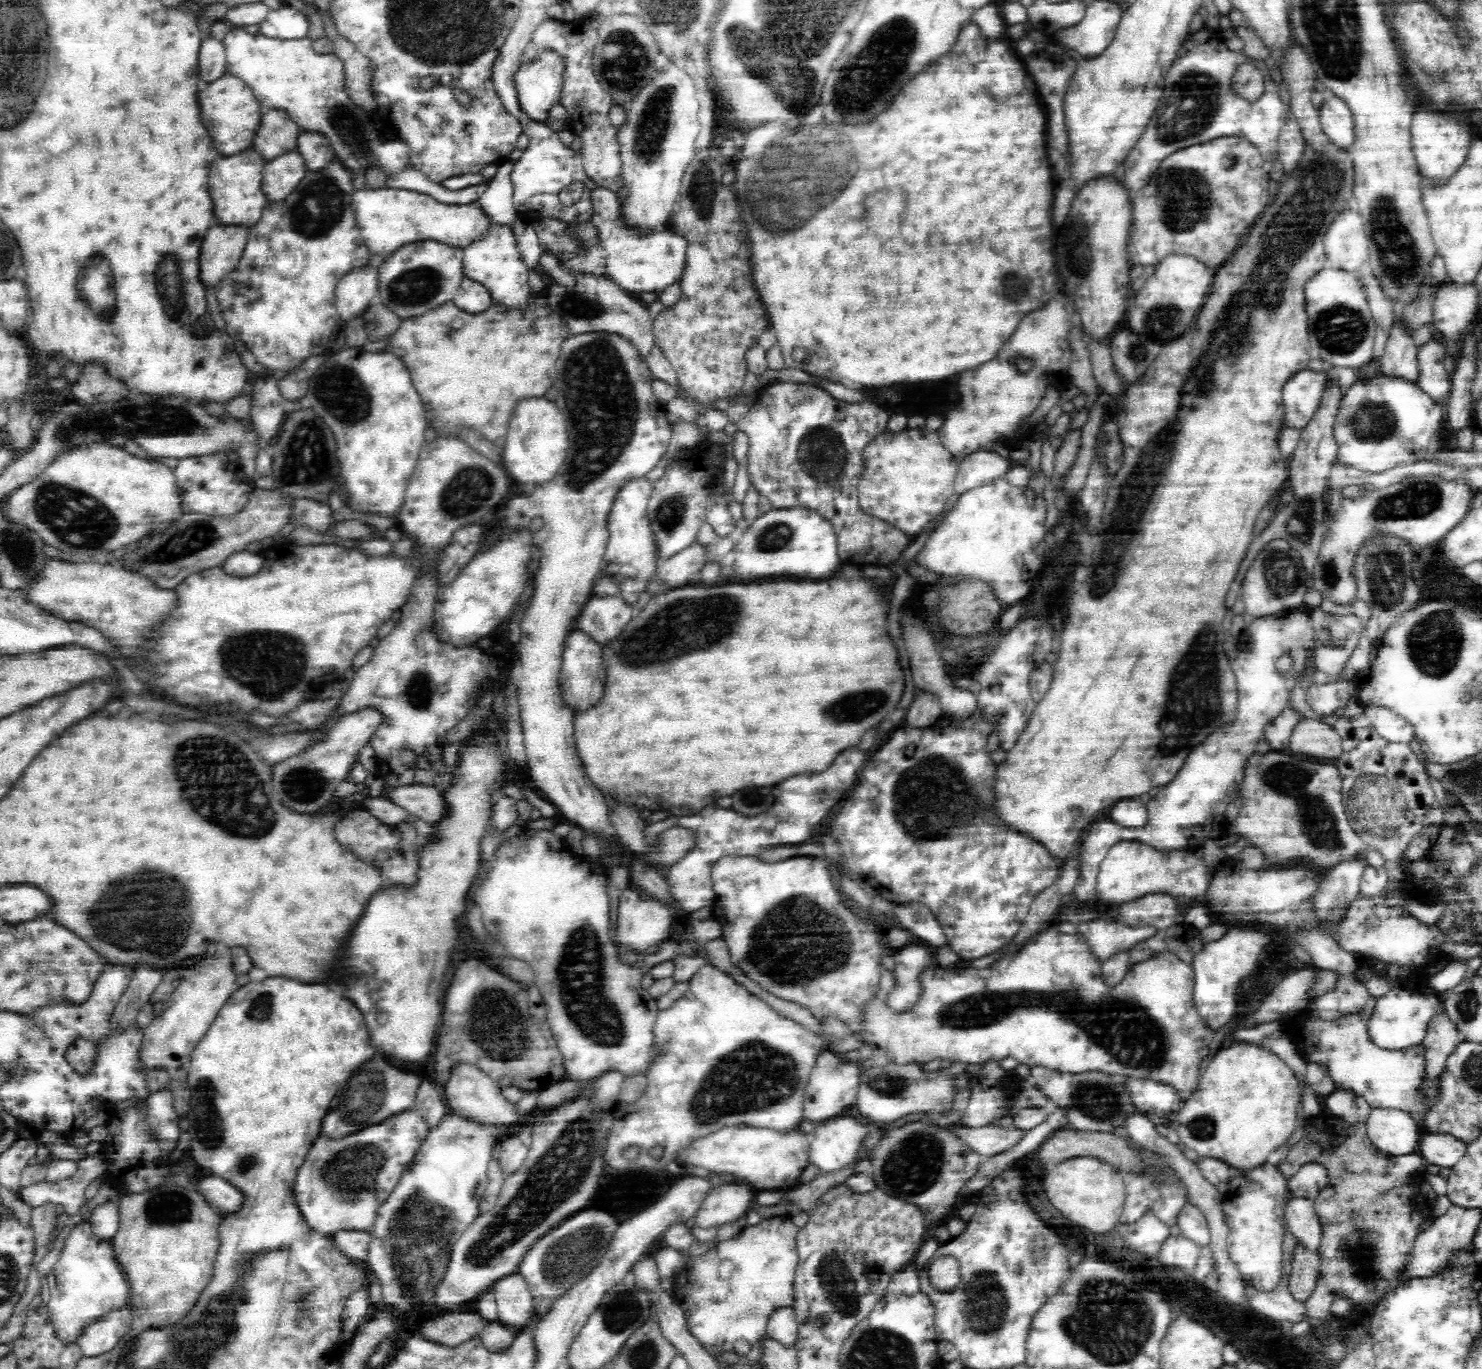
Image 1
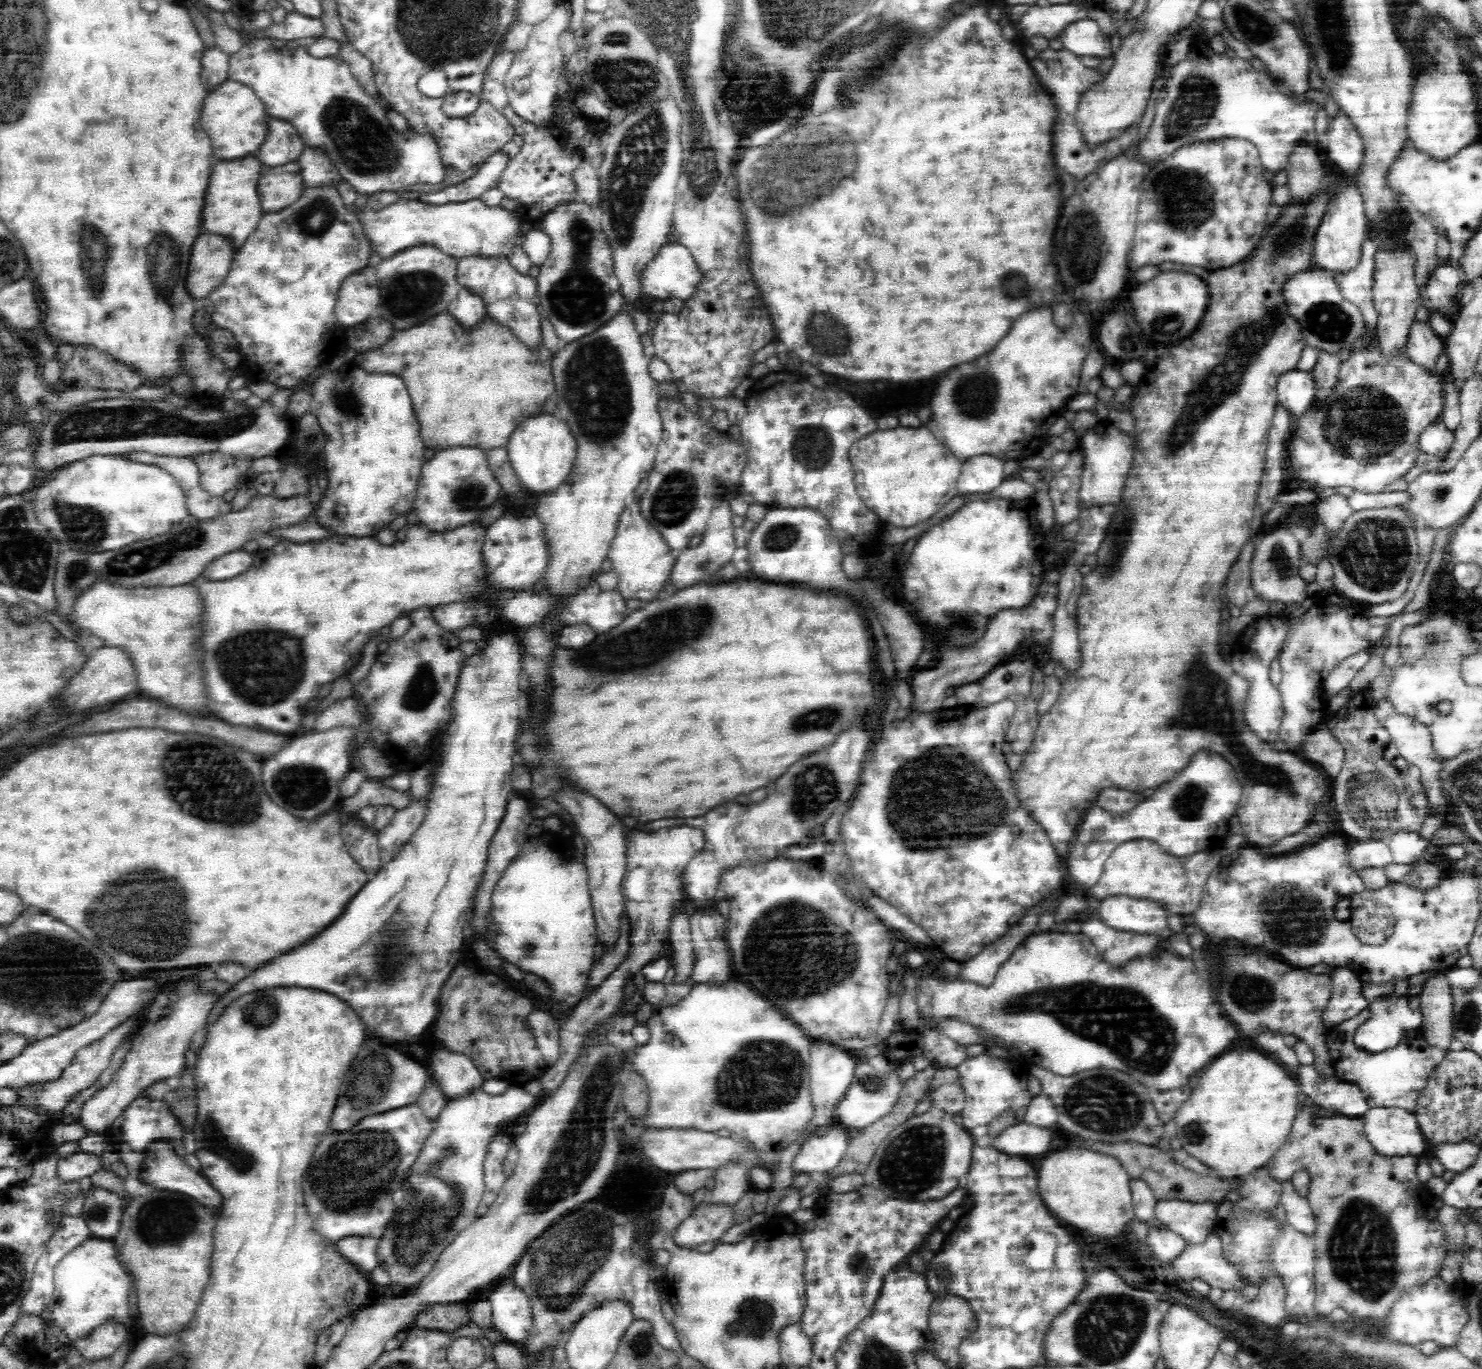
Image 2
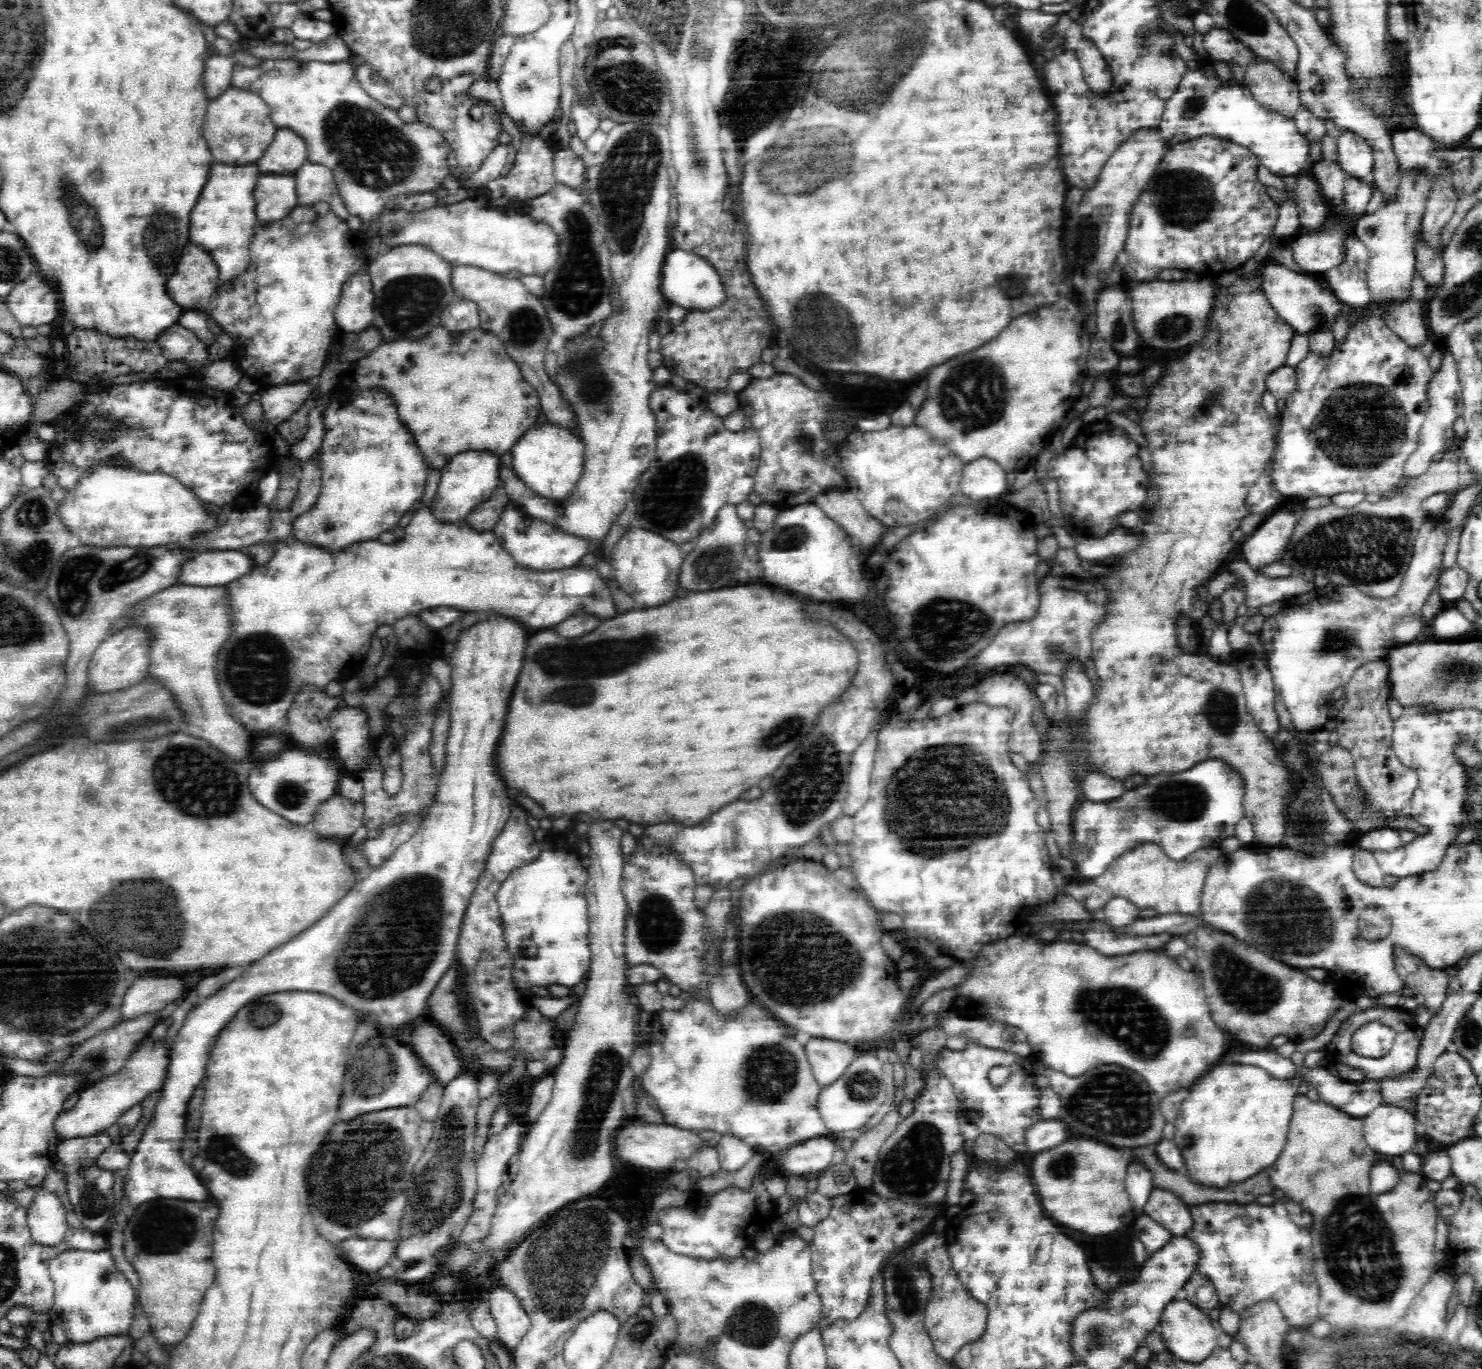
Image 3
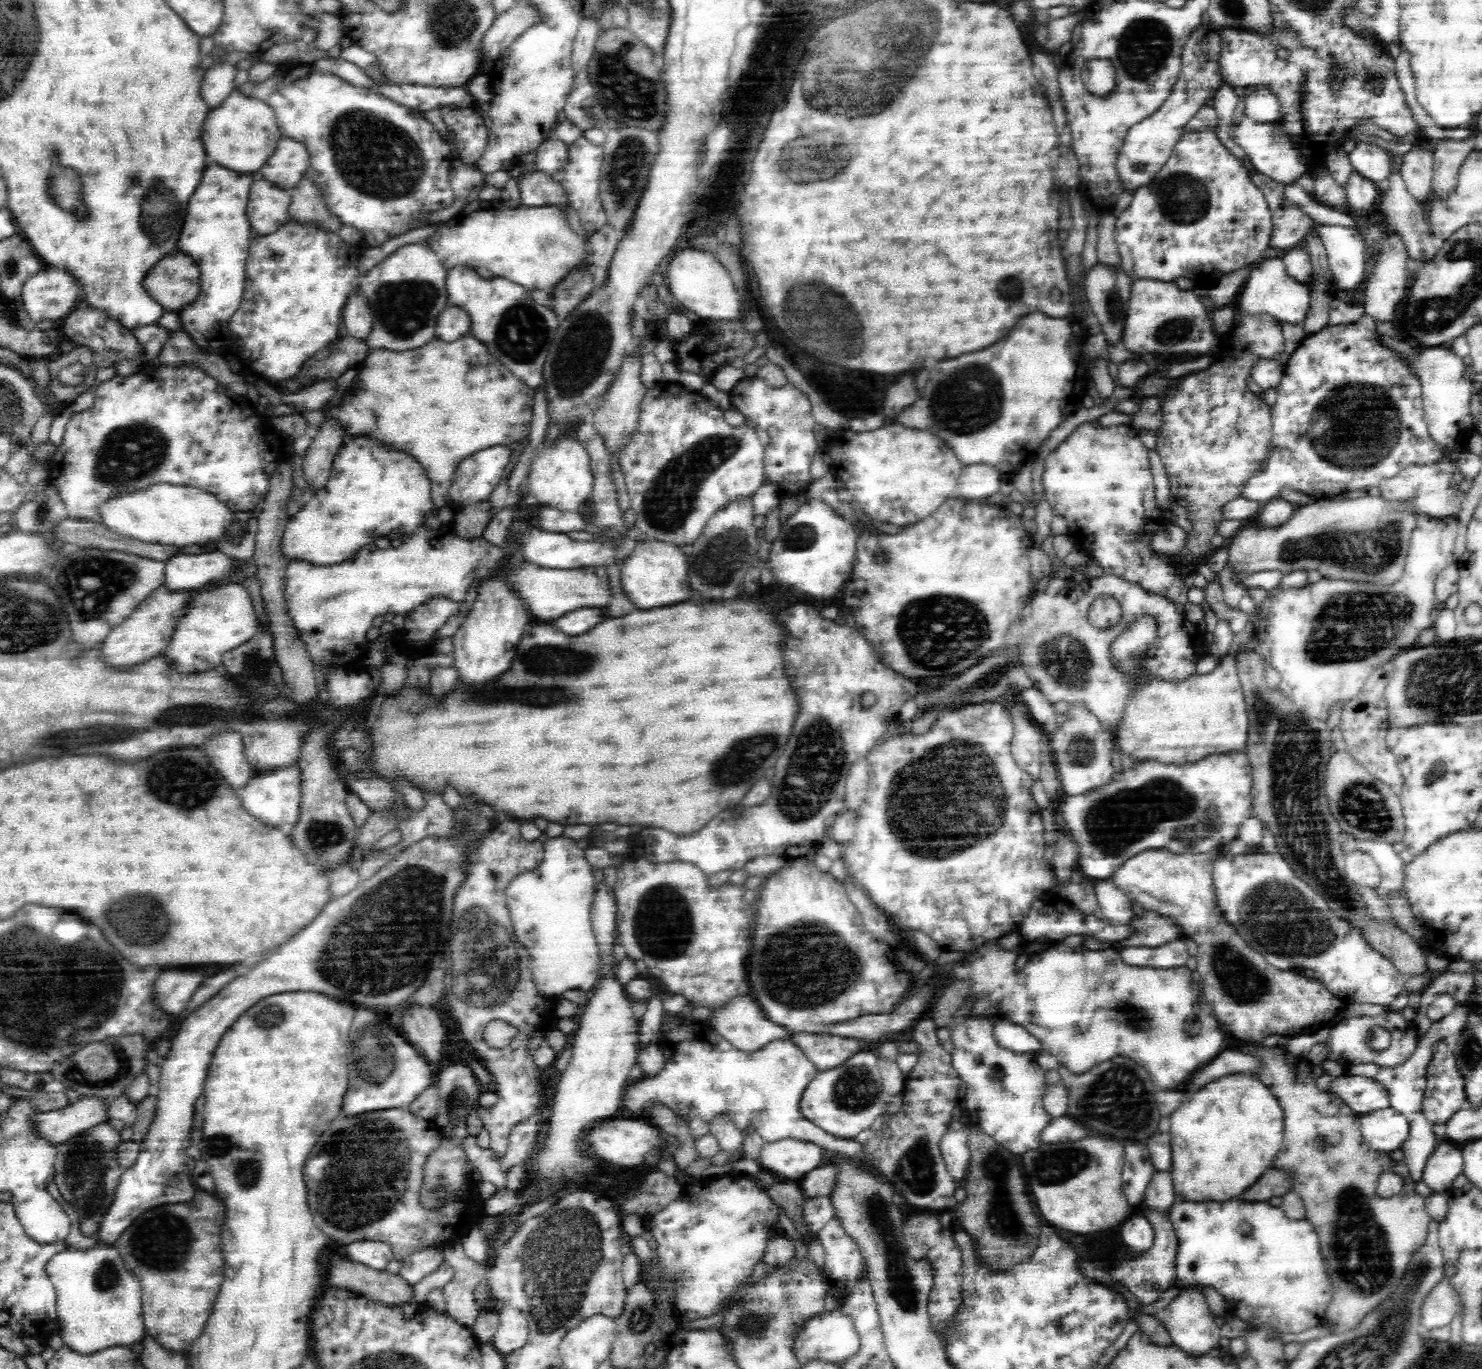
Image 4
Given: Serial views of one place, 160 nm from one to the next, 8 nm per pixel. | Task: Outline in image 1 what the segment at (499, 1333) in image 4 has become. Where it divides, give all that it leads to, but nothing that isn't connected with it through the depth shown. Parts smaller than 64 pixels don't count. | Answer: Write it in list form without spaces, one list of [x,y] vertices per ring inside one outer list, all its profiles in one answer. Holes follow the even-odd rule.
[[[519,1275],[498,1279],[490,1288],[498,1308],[497,1321],[517,1331],[533,1319],[534,1308],[529,1286]]]

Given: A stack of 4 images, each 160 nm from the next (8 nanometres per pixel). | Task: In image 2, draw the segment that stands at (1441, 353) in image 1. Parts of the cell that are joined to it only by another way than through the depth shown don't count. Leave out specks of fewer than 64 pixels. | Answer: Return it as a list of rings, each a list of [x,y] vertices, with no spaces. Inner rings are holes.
[[[1414,321],[1408,326],[1408,337],[1405,343],[1405,352],[1411,361],[1434,370],[1438,355],[1444,352],[1445,339],[1430,327],[1429,321]]]

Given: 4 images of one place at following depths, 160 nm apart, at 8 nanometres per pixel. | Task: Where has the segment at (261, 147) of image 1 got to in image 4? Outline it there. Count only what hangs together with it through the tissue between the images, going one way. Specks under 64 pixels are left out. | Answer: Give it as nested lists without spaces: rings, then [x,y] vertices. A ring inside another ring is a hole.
[[[281,137],[258,176],[290,191],[307,173],[309,160],[310,155],[302,143],[290,137]]]

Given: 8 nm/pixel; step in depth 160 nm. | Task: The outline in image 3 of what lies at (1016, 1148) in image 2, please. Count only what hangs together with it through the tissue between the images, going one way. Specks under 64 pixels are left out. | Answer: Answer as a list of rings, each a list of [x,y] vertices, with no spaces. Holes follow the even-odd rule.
[[[1060,1119],[1040,1120],[1025,1132],[1025,1144],[1031,1152],[1042,1152],[1068,1140],[1068,1126]]]

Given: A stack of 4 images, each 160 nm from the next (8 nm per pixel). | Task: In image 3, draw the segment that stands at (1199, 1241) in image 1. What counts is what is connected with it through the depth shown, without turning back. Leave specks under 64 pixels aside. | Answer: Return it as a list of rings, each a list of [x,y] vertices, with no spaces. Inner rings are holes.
[[[1153,1187],[1141,1214],[1159,1222],[1172,1236],[1185,1237],[1192,1229],[1192,1217],[1186,1206],[1172,1191]]]

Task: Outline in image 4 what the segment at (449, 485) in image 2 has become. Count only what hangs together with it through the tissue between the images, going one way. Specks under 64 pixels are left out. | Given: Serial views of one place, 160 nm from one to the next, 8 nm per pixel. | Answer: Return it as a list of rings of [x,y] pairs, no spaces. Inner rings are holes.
[[[496,445],[490,448],[484,448],[480,452],[475,452],[464,460],[461,460],[453,474],[449,496],[456,504],[462,506],[471,505],[480,501],[486,501],[490,496],[494,486],[506,476],[506,467],[510,462],[512,450],[508,445]]]

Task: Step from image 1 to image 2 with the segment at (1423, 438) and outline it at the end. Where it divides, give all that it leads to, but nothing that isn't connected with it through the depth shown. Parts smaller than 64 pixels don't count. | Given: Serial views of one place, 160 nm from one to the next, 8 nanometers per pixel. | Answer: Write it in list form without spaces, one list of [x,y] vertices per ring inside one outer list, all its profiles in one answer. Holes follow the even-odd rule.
[[[1372,342],[1369,346],[1366,346],[1363,350],[1350,352],[1350,356],[1347,356],[1346,360],[1340,362],[1340,368],[1338,370],[1338,382],[1334,384],[1334,388],[1332,388],[1332,392],[1328,394],[1328,396],[1324,396],[1322,400],[1317,400],[1315,398],[1315,392],[1314,392],[1314,399],[1312,399],[1311,406],[1309,407],[1309,410],[1306,413],[1303,413],[1302,416],[1298,417],[1296,428],[1291,430],[1290,438],[1288,438],[1288,442],[1286,442],[1286,456],[1288,456],[1288,468],[1292,471],[1292,476],[1294,478],[1291,478],[1291,480],[1294,480],[1296,482],[1296,488],[1298,487],[1304,487],[1306,489],[1314,490],[1315,492],[1319,492],[1318,488],[1338,488],[1338,486],[1348,486],[1348,488],[1352,488],[1354,491],[1358,492],[1364,492],[1368,494],[1378,494],[1381,492],[1386,491],[1385,489],[1388,488],[1390,484],[1395,482],[1396,480],[1402,478],[1412,467],[1414,467],[1414,463],[1416,458],[1418,458],[1418,455],[1420,454],[1420,450],[1418,450],[1418,436],[1420,435],[1420,432],[1428,426],[1428,424],[1433,423],[1434,421],[1438,420],[1440,416],[1442,416],[1443,412],[1443,406],[1444,406],[1444,394],[1442,391],[1442,384],[1441,384],[1441,375],[1433,370],[1427,370],[1427,368],[1424,368],[1423,366],[1420,366],[1419,364],[1416,364],[1411,361],[1411,358],[1406,355],[1406,352],[1402,351],[1395,351],[1392,355],[1384,355],[1384,351],[1380,349],[1380,344],[1378,342]]]

